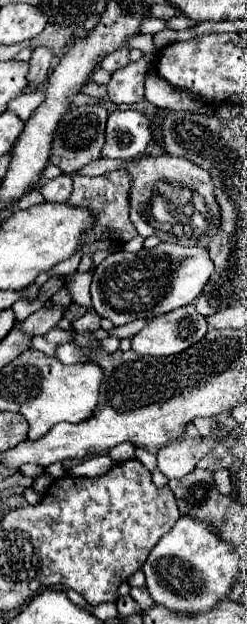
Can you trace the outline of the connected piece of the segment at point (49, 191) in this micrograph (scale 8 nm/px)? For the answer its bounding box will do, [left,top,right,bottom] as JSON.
[38,175,72,203]

